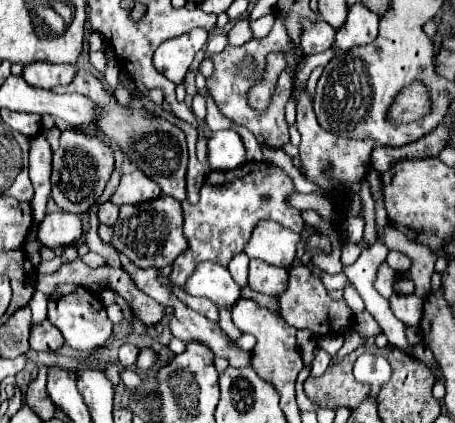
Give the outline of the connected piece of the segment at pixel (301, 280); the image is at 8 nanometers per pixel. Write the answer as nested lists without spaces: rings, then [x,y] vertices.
[[[293,265],[289,269],[289,287],[285,295],[279,297],[279,301],[281,301],[283,319],[295,329],[309,329],[315,337],[343,333],[349,325],[353,325],[353,311],[347,307],[347,303],[333,301],[327,295],[321,279],[315,277],[305,265]]]

